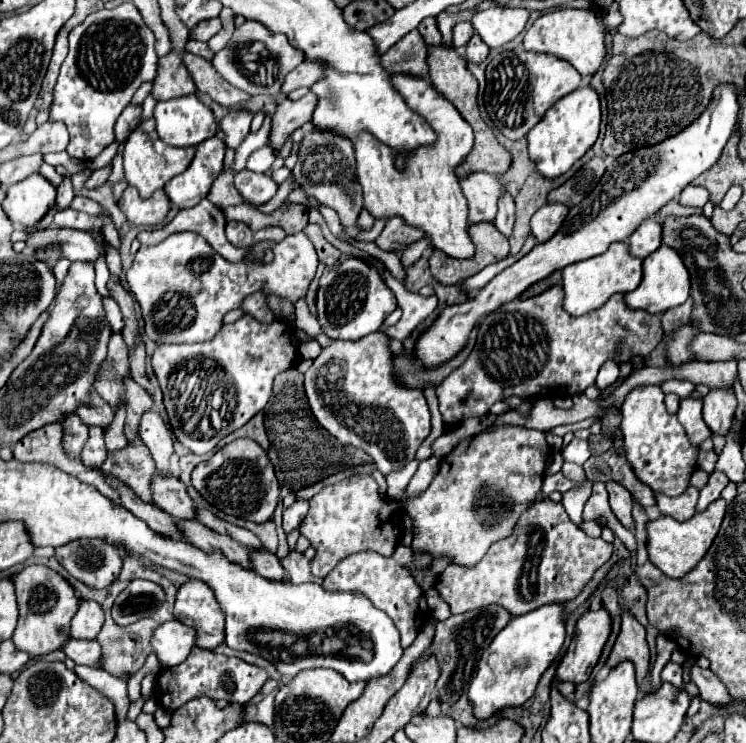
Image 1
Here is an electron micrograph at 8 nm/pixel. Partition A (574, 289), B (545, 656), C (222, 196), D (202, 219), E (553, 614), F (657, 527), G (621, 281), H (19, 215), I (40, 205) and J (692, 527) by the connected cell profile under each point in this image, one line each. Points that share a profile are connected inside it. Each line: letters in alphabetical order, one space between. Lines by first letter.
A G
B E
C
D
F J
H I

